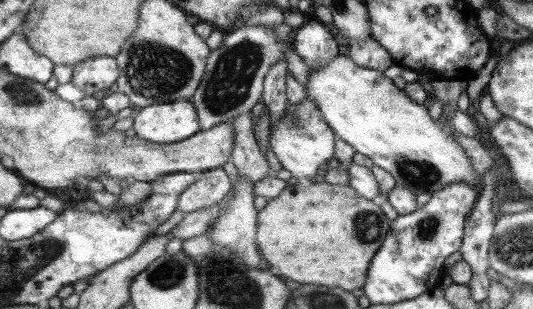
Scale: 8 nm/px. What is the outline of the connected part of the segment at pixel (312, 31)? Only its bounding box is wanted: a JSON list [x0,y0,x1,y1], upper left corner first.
[292,18,340,68]

